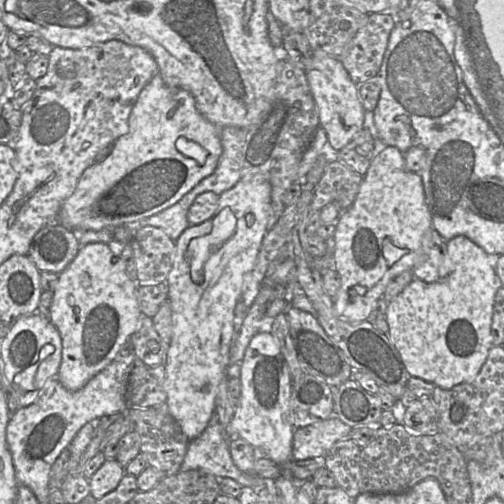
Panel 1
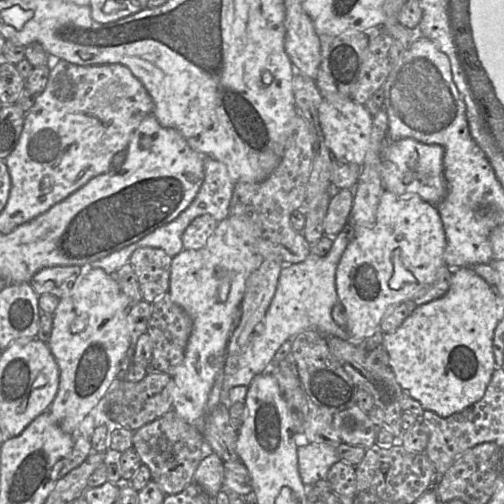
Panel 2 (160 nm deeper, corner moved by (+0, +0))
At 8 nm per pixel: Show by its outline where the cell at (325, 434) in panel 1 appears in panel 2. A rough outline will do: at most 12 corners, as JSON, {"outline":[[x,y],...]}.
{"outline":[[320,443],[297,448],[304,485],[327,479],[336,448]]}

